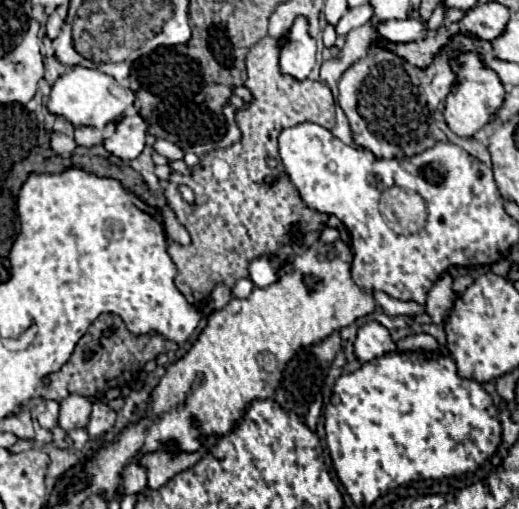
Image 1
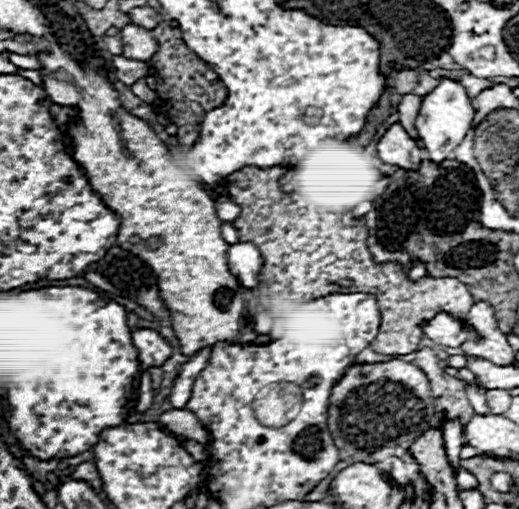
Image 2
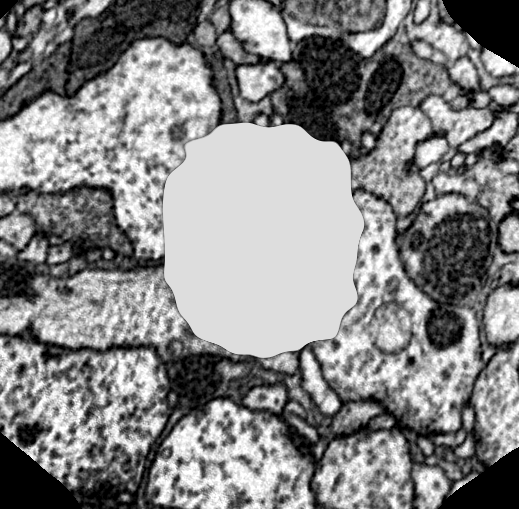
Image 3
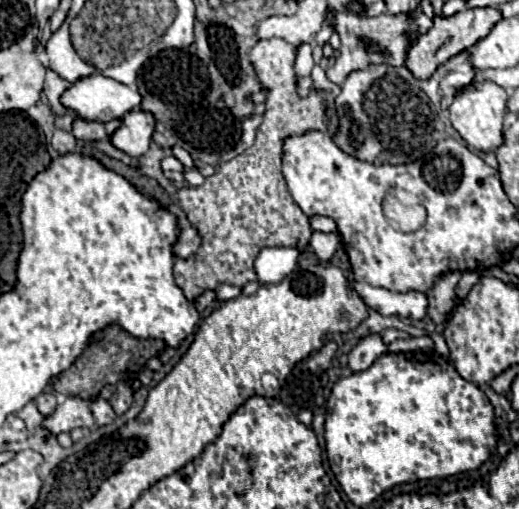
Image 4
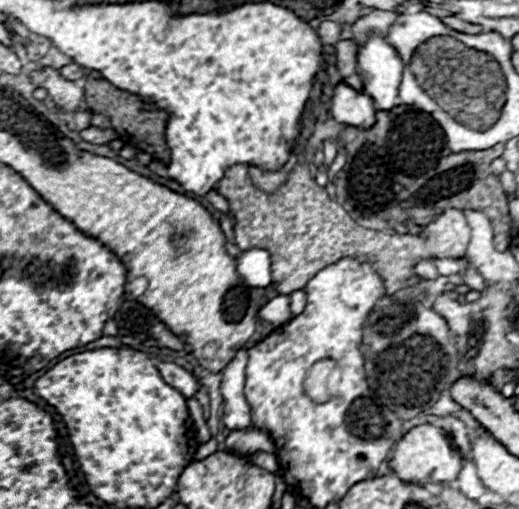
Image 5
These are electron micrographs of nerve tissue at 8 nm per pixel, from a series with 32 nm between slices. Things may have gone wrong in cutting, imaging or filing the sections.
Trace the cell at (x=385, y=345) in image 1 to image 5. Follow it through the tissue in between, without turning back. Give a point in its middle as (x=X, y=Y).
(x=182, y=381)

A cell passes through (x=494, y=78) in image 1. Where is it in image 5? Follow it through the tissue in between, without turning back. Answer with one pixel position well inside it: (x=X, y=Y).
(x=428, y=456)

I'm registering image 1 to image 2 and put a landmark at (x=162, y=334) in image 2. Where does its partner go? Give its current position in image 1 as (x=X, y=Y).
(x=355, y=336)

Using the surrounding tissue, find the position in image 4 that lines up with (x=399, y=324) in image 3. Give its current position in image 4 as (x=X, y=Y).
(x=406, y=201)

